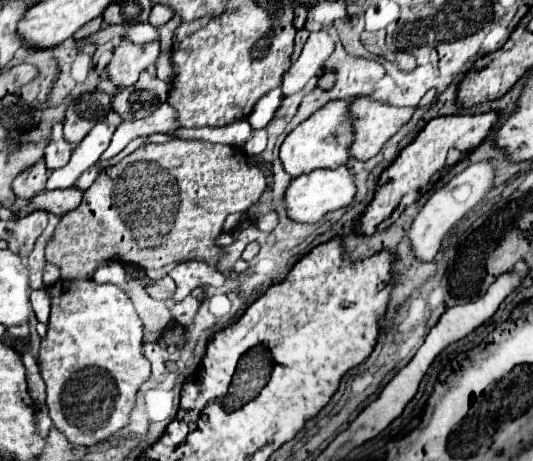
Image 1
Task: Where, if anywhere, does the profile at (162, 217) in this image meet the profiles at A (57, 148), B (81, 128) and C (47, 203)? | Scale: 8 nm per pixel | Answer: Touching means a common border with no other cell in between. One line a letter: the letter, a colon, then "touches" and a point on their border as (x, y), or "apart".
A: apart
B: apart
C: touches (76, 207)

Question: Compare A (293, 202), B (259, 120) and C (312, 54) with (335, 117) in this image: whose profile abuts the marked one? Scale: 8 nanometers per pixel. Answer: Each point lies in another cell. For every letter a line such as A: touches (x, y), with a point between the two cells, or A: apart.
A: touches (320, 168)
B: apart
C: apart

